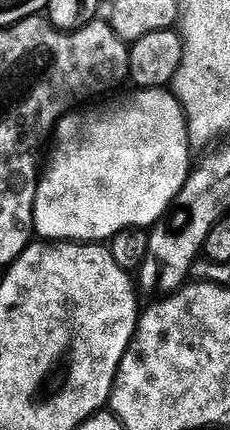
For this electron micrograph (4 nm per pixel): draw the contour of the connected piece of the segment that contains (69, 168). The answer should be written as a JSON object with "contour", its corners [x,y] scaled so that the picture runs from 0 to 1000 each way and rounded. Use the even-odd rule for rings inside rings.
{"contour":[[[604,202],[583,212],[591,214],[570,223],[504,235],[496,251],[443,251],[430,260],[383,263],[361,279],[287,279],[270,291],[248,291],[252,337],[239,340],[235,356],[217,363],[217,384],[204,391],[196,384],[191,398],[178,402],[157,442],[148,535],[170,551],[200,549],[183,553],[217,563],[287,563],[304,549],[452,549],[478,563],[491,558],[478,540],[496,540],[509,549],[530,544],[513,530],[543,544],[565,540],[548,521],[583,521],[600,535],[635,535],[635,512],[665,512],[687,521],[691,516],[674,512],[670,502],[704,512],[709,507],[691,502],[687,493],[717,505],[726,498],[704,484],[730,493],[743,491],[748,479],[722,472],[722,465],[752,477],[757,467],[739,456],[757,458],[765,467],[778,463],[757,437],[774,437],[774,419],[791,419],[791,391],[774,391],[774,381],[739,381],[739,372],[722,372],[722,353],[687,353],[687,344],[739,344],[739,335],[757,335],[757,326],[774,326],[774,307],[791,307],[791,277],[809,270],[774,270],[774,251],[757,251],[757,237],[770,230],[757,226],[752,212],[726,209],[717,202]]]}

